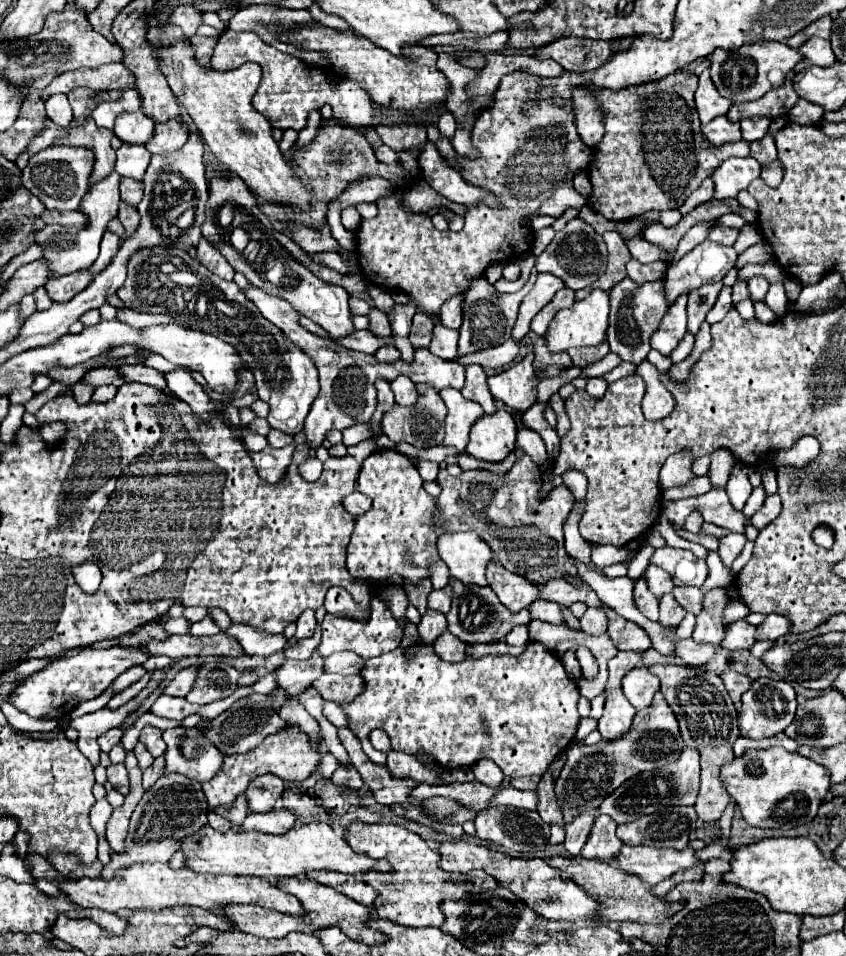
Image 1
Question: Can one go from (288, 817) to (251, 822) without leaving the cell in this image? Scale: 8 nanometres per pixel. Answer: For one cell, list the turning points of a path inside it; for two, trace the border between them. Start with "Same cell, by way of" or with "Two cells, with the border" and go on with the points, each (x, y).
Same cell, by way of (270, 821)

